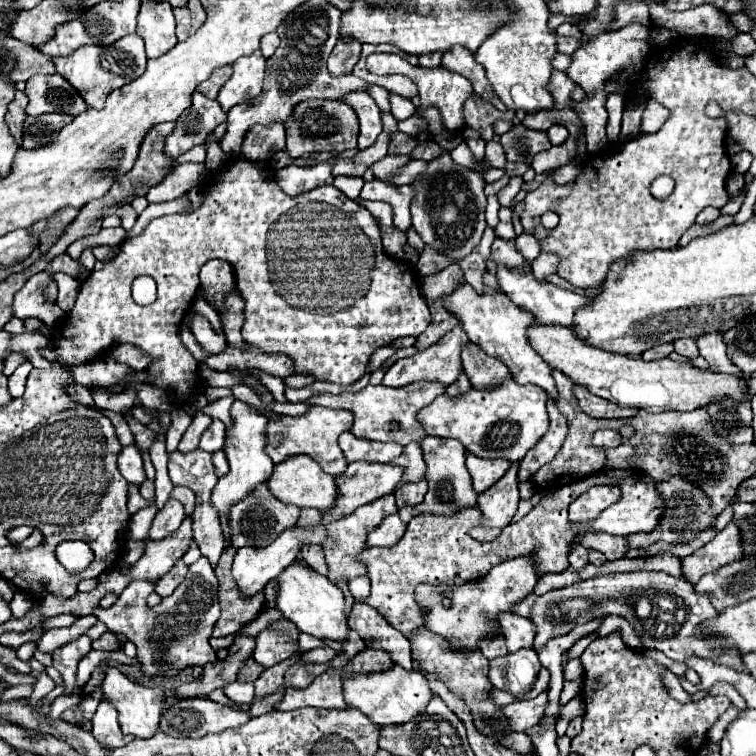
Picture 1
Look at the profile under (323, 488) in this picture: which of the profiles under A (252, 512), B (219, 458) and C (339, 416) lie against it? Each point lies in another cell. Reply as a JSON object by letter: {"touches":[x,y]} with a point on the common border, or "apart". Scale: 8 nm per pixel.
{"A":{"touches":[279,499]},"B":"apart","C":{"touches":[311,458]}}

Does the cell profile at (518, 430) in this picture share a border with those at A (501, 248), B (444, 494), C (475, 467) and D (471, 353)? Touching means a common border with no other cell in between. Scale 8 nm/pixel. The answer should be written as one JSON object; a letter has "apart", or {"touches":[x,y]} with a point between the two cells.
{"A":"apart","B":{"touches":[449,438]},"C":{"touches":[489,458]},"D":{"touches":[490,386]}}

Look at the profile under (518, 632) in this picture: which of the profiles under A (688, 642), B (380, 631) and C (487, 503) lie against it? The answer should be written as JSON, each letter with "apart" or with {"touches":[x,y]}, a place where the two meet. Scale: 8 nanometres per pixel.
{"A":{"touches":[534,630]},"B":"apart","C":"apart"}

